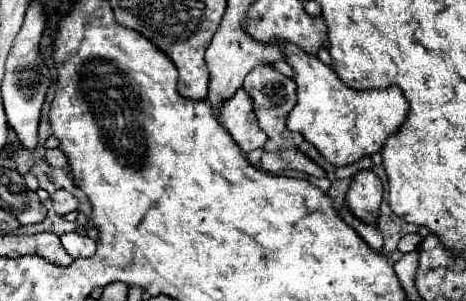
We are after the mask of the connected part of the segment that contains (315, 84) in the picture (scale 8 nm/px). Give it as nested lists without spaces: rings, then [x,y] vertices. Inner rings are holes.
[[[277,39],[275,45],[293,67],[293,81],[297,83],[297,105],[289,113],[287,127],[313,143],[329,163],[343,167],[363,155],[373,155],[381,149],[383,141],[401,127],[409,105],[397,85],[371,91],[345,87],[339,75],[329,65],[321,63],[317,55],[307,53],[285,39]]]

